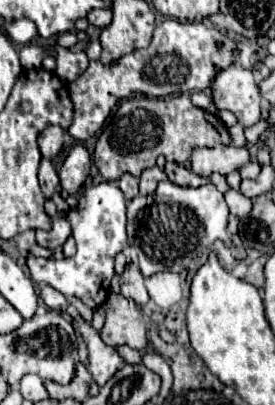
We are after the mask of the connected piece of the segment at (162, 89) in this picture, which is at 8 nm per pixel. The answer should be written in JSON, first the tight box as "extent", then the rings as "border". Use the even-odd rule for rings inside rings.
{"extent":[68,18,236,140],"border":[[[168,18],[156,28],[152,44],[148,48],[124,54],[112,64],[102,64],[102,60],[90,60],[86,72],[78,76],[72,84],[68,84],[68,92],[74,102],[74,118],[68,134],[76,140],[86,140],[94,136],[102,128],[114,104],[120,98],[128,98],[130,94],[160,98],[170,94],[182,94],[186,90],[206,90],[210,88],[210,80],[214,80],[214,76],[222,72],[222,68],[234,64],[236,50],[236,40],[228,38],[214,26],[202,22],[178,22],[174,18]]]}

